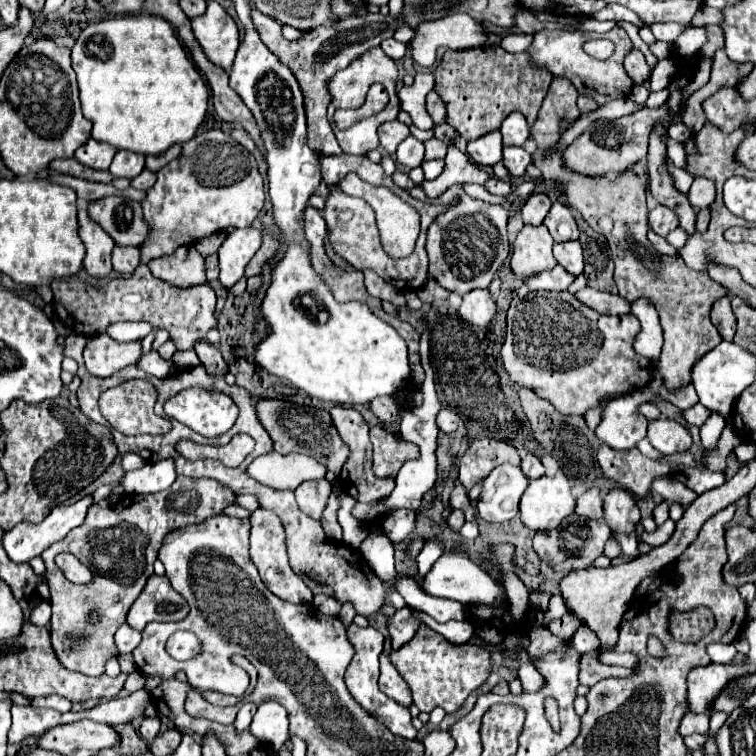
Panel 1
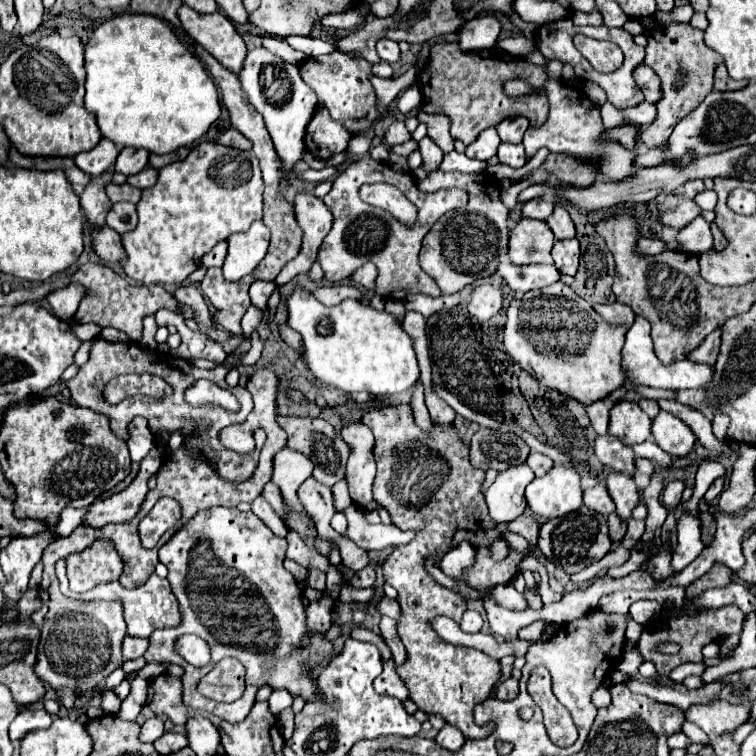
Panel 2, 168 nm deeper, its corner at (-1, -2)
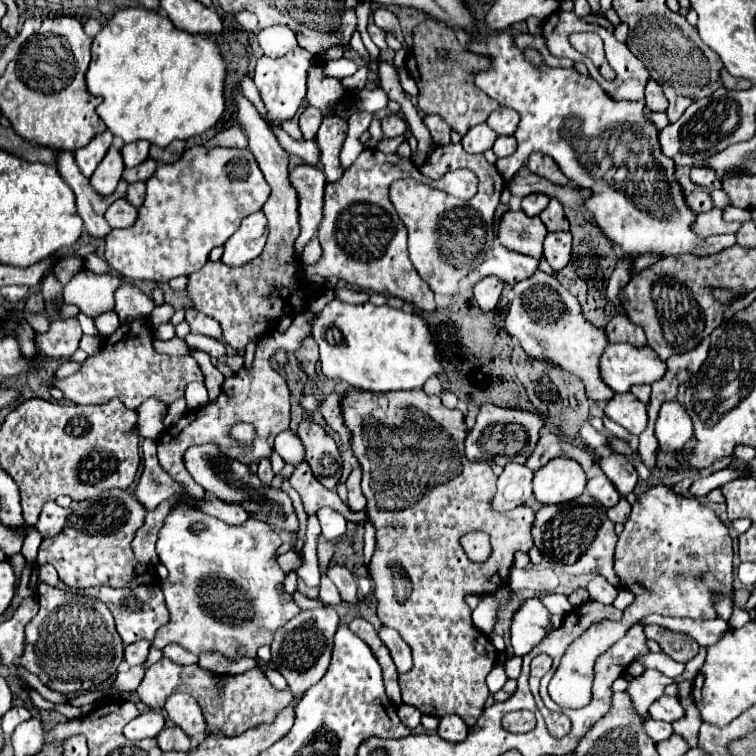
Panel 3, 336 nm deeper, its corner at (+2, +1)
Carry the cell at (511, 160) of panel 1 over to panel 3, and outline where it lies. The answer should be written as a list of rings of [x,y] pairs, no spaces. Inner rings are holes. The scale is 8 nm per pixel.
[[[497,137],[495,145],[493,145],[493,153],[497,157],[509,157],[511,153],[515,153],[515,149],[517,149],[515,137]]]

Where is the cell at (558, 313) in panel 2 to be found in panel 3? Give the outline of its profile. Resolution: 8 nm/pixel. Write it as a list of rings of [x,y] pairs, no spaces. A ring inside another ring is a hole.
[[[537,269],[529,279],[513,285],[513,301],[509,305],[505,329],[509,335],[519,339],[521,347],[531,357],[553,361],[553,365],[581,377],[589,399],[609,401],[613,397],[613,391],[603,385],[597,371],[599,357],[609,345],[609,339],[605,337],[603,329],[597,329],[585,317],[581,317],[579,301],[555,279],[555,275],[547,275]]]

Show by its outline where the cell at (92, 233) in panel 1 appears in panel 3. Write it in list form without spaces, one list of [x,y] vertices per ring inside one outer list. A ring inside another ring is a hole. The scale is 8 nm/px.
[[[111,145],[107,155],[103,157],[101,165],[95,169],[95,173],[91,177],[93,189],[97,189],[97,193],[101,193],[101,195],[113,193],[113,189],[117,187],[117,183],[121,179],[123,169],[125,169],[125,165],[123,165],[123,157],[121,157],[121,149]]]

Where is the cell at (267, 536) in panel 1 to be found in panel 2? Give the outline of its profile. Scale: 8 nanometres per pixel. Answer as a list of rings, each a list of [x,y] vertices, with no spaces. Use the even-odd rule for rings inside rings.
[[[260,496],[252,502],[252,512],[276,534],[276,536],[280,536],[280,538],[284,538],[286,534],[288,534],[288,528],[286,528],[286,524],[284,524],[284,520],[272,510],[272,506],[268,504],[268,502],[264,502]]]

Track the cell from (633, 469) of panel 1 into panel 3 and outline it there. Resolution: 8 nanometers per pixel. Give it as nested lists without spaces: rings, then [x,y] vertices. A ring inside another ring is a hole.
[[[583,421],[583,423],[581,423],[579,435],[581,435],[581,437],[583,437],[583,441],[585,441],[589,447],[593,447],[593,449],[597,449],[599,445],[605,445],[605,441],[607,441],[603,433],[595,431],[595,429],[589,425],[589,421]]]

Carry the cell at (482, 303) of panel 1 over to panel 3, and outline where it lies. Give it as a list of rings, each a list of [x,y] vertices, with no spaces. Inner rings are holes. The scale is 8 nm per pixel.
[[[483,277],[477,285],[475,285],[475,301],[483,311],[491,311],[499,297],[501,297],[501,289],[503,289],[503,281],[499,281],[497,277]]]

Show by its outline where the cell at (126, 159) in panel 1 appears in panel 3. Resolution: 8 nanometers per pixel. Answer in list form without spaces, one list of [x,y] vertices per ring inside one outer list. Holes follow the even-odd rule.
[[[137,141],[137,143],[127,143],[123,145],[121,153],[123,153],[123,161],[125,167],[135,167],[141,161],[145,161],[149,157],[149,141]]]

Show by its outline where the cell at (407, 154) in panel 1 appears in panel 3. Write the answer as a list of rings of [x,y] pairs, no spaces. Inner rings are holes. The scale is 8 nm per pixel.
[[[401,135],[401,137],[393,137],[393,139],[383,137],[383,139],[379,141],[377,149],[379,149],[381,153],[395,153],[395,151],[397,151],[397,147],[399,147],[403,141],[405,141],[405,137],[403,137],[403,135]]]

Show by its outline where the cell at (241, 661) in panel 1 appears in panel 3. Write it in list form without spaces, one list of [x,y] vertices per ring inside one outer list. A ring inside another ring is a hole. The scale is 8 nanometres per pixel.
[[[163,657],[159,663],[151,665],[145,671],[141,685],[137,687],[137,695],[151,709],[161,709],[165,705],[165,697],[169,697],[169,693],[175,693],[175,691],[193,695],[203,711],[207,727],[213,731],[213,725],[215,725],[219,733],[225,733],[229,737],[239,735],[239,733],[251,729],[253,725],[273,721],[273,717],[293,701],[291,689],[289,687],[283,691],[275,689],[267,681],[267,677],[263,675],[261,669],[249,669],[249,671],[245,671],[241,675],[233,675],[233,677],[229,677],[229,675],[217,677],[215,673],[205,671],[199,665],[183,667],[183,665],[173,663],[167,657]]]

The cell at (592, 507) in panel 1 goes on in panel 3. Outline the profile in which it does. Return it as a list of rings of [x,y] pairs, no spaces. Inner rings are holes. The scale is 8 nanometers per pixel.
[[[597,475],[597,477],[589,479],[589,481],[587,481],[587,491],[589,491],[589,495],[591,495],[593,499],[601,501],[601,503],[607,505],[607,507],[617,505],[617,501],[621,499],[619,491],[613,487],[613,483],[611,483],[605,475]]]

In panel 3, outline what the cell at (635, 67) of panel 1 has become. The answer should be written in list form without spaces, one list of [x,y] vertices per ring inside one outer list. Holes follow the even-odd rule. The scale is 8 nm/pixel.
[[[653,79],[647,83],[645,101],[651,111],[667,111],[667,101],[665,101],[665,95],[661,93],[661,85],[657,85],[657,81]]]

